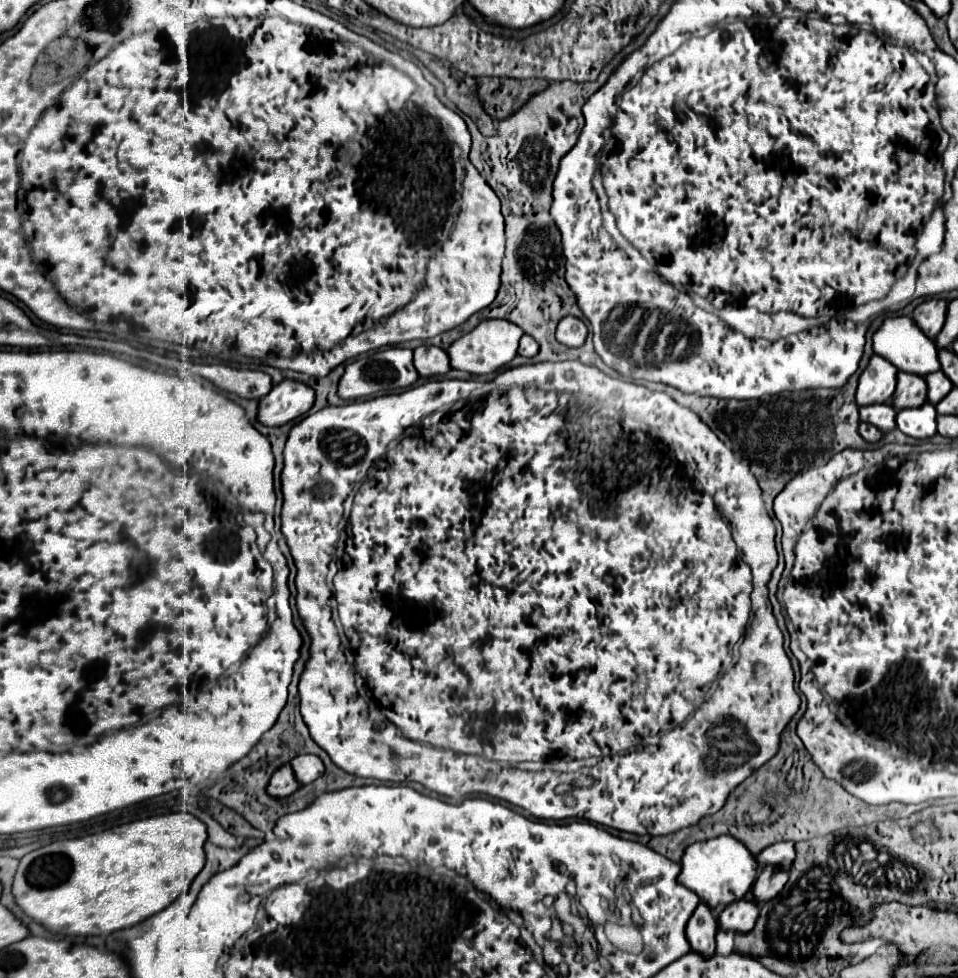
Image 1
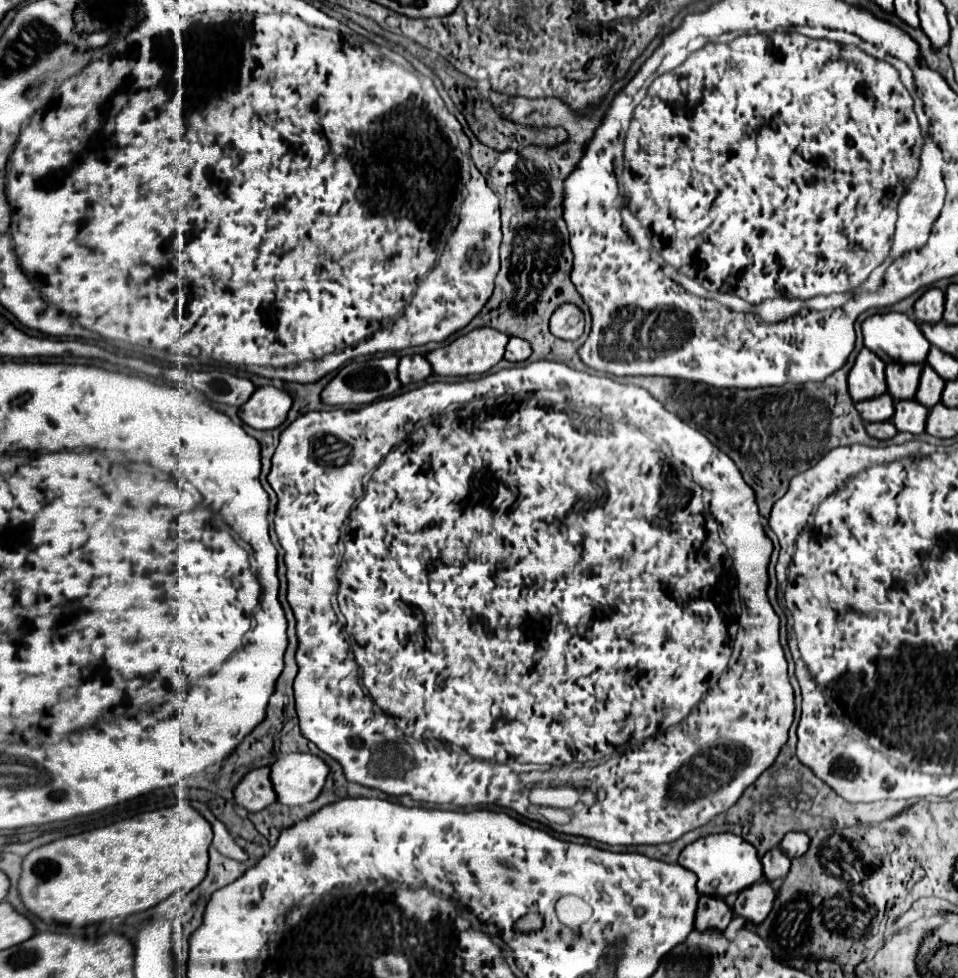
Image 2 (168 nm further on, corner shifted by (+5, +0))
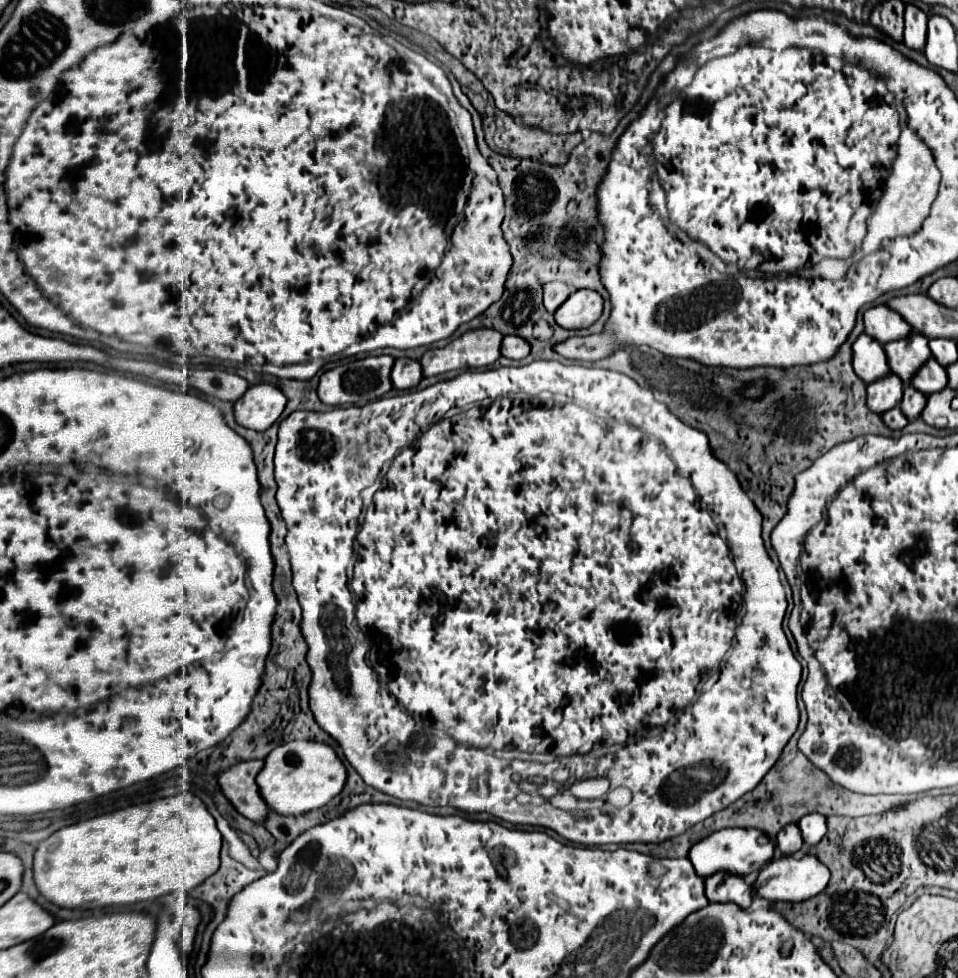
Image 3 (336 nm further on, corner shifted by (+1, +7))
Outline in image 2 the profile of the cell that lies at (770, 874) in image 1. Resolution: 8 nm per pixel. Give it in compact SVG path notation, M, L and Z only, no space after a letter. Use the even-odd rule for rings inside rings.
M773 848L769 850L763 858L763 872L765 878L769 878L771 882L779 882L783 876L787 876L789 866L791 866L791 858L781 850L781 848Z

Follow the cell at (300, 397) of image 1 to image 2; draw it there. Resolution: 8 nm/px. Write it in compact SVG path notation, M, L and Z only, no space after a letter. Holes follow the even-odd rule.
M261 386L253 396L239 408L239 418L243 424L255 430L273 430L285 422L291 408L291 396L275 386Z

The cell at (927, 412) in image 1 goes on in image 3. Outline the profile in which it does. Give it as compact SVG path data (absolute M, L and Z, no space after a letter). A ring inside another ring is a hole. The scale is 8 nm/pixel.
M911 385L905 387L903 401L901 401L901 411L905 413L907 419L921 417L921 411L925 409L925 403L927 403L927 397L923 393L917 393L917 389L913 389Z

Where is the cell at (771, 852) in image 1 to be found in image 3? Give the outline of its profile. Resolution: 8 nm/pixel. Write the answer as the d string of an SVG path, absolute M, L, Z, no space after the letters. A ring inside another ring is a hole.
M809 813L805 815L797 827L801 829L801 837L803 837L803 843L807 845L817 845L821 841L821 837L825 835L827 831L827 825L825 825L825 817L819 815L819 813Z

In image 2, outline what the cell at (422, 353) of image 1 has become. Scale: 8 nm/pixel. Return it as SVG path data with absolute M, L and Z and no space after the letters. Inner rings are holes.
M403 356L399 360L397 366L397 378L401 380L401 384L417 384L421 380L425 380L427 376L431 376L431 366L425 360L425 356Z

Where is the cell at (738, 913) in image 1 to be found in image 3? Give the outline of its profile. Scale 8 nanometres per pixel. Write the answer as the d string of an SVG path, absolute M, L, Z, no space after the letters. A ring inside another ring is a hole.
M809 853L803 855L787 855L773 859L767 867L761 869L757 881L753 883L753 893L767 901L805 901L825 889L829 883L829 869Z

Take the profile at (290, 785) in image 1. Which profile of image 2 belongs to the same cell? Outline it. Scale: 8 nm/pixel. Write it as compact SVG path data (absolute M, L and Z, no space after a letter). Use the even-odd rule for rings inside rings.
M255 768L247 772L233 788L233 804L245 812L259 812L275 800L277 796L269 780L269 768Z

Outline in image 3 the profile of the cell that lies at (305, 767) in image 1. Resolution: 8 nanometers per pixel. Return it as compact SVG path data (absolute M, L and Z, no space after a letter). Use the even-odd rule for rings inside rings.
M289 741L275 747L267 755L265 767L257 775L257 785L269 809L277 811L279 815L299 815L319 809L329 799L339 795L345 779L347 771L329 745L315 741Z

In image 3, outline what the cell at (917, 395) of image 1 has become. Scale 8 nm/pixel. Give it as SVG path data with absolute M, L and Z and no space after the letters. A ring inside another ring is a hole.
M911 333L907 339L885 345L891 373L901 377L905 385L909 385L913 375L931 359L931 349L927 341L929 339L919 333Z

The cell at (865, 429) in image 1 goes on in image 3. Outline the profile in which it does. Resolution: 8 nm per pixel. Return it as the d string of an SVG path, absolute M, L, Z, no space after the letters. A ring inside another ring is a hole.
M899 407L885 411L885 413L881 415L881 419L885 421L885 425L887 425L889 429L903 429L903 427L907 425L907 419L905 419L905 415L901 413Z

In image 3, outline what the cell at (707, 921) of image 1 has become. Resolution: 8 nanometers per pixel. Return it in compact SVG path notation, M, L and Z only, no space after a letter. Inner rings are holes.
M715 873L713 877L707 877L705 895L709 903L735 903L741 909L747 909L753 899L753 891L743 877L735 877L731 873Z

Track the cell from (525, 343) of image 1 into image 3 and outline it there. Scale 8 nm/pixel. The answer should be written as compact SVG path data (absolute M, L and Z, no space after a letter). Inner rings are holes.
M505 335L503 343L501 343L501 355L509 357L509 359L525 359L531 351L529 341L525 341L523 337L513 337L513 335Z

